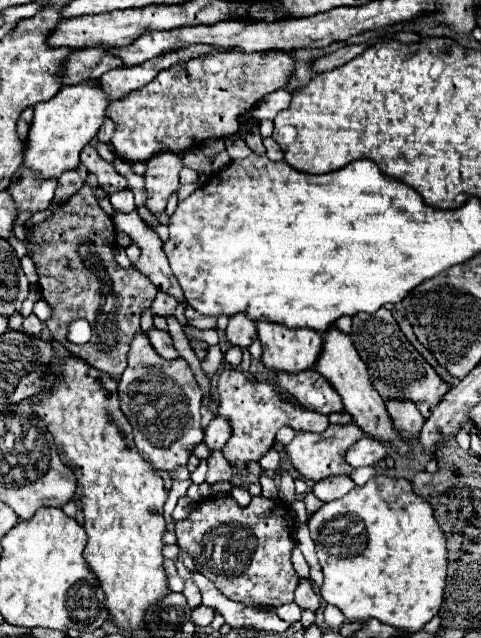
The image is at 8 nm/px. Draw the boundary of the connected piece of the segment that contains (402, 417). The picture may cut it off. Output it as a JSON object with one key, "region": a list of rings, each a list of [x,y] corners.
{"region":[[[403,400],[403,402],[389,402],[387,404],[387,412],[393,420],[393,426],[399,430],[399,432],[407,432],[411,436],[419,436],[421,432],[421,426],[425,422],[425,418],[421,416],[421,412],[417,412],[417,406],[415,404],[409,404],[409,400]]]}

